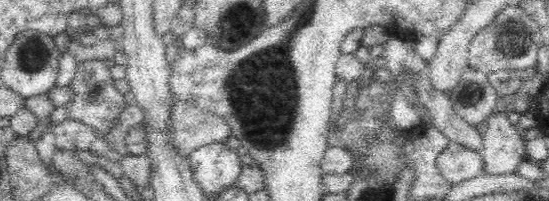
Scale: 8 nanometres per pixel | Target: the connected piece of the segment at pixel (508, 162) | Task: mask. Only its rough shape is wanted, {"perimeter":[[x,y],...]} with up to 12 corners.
{"perimeter":[[507,111],[490,115],[483,173],[514,174],[525,161],[521,131]]}

